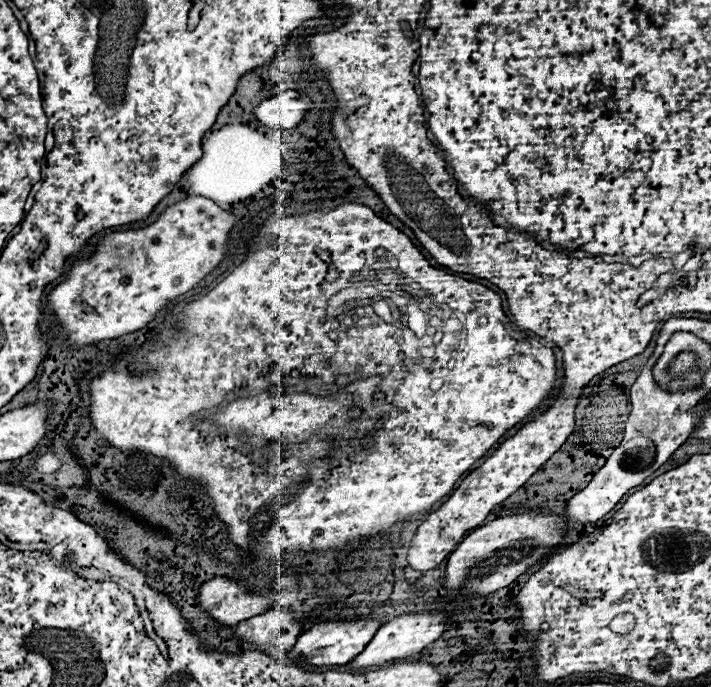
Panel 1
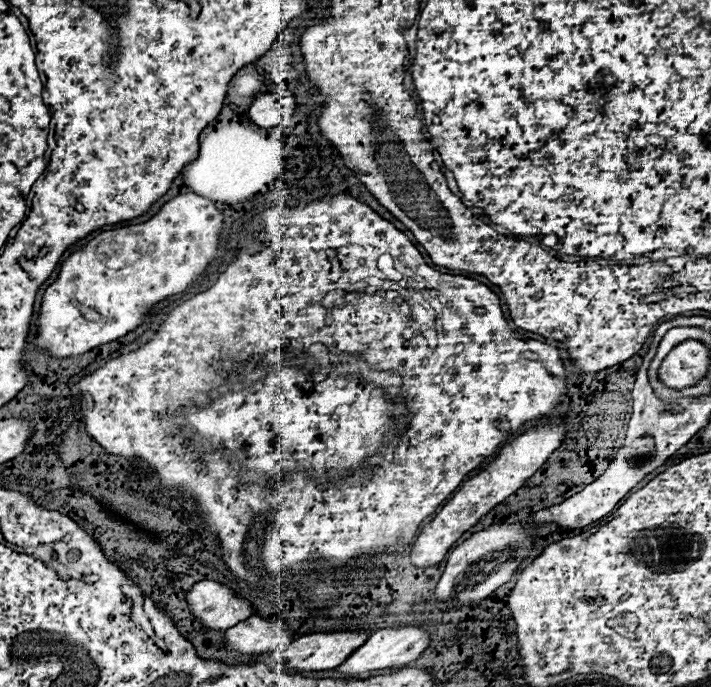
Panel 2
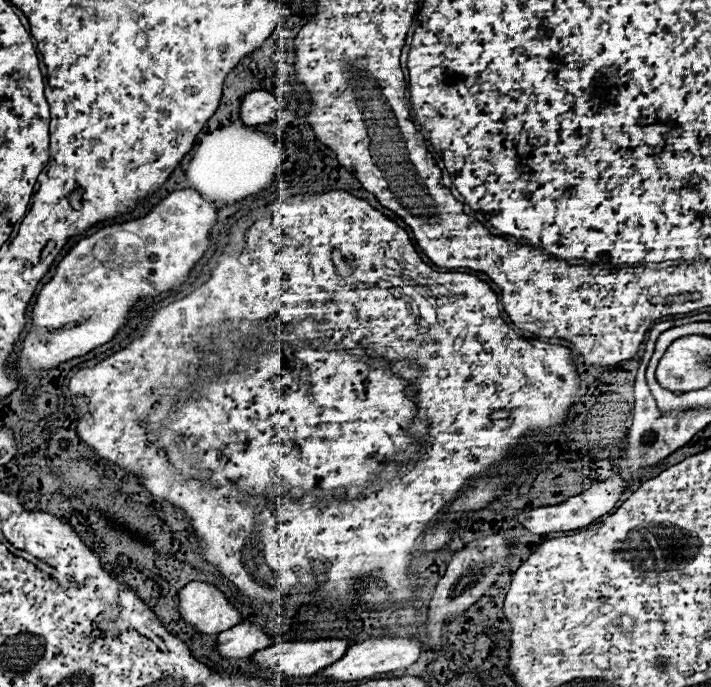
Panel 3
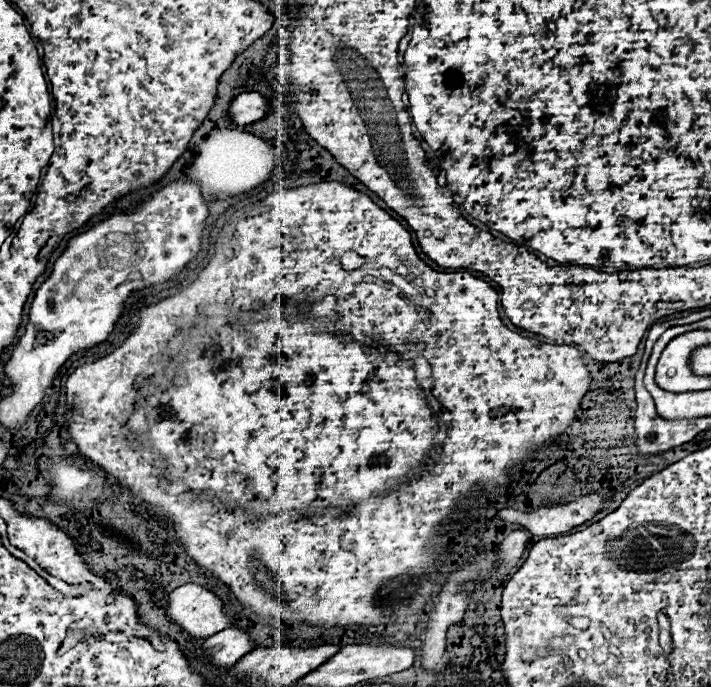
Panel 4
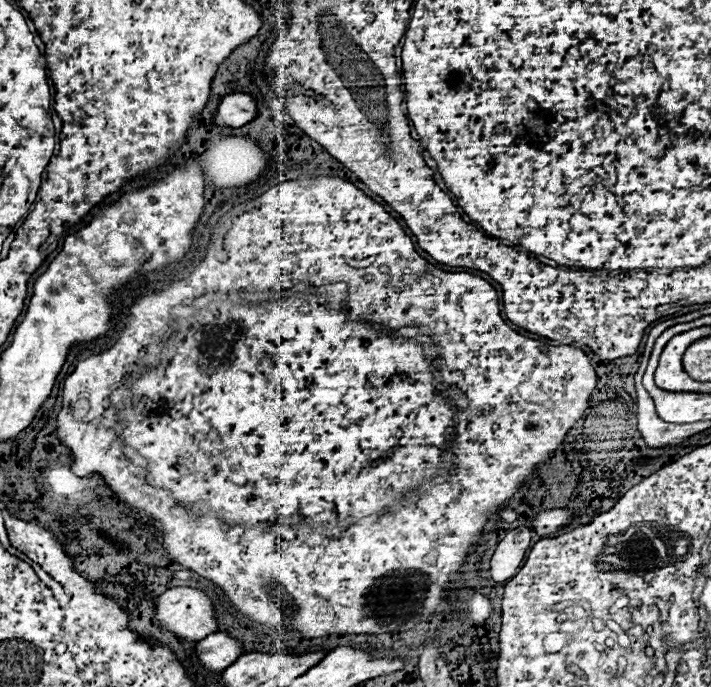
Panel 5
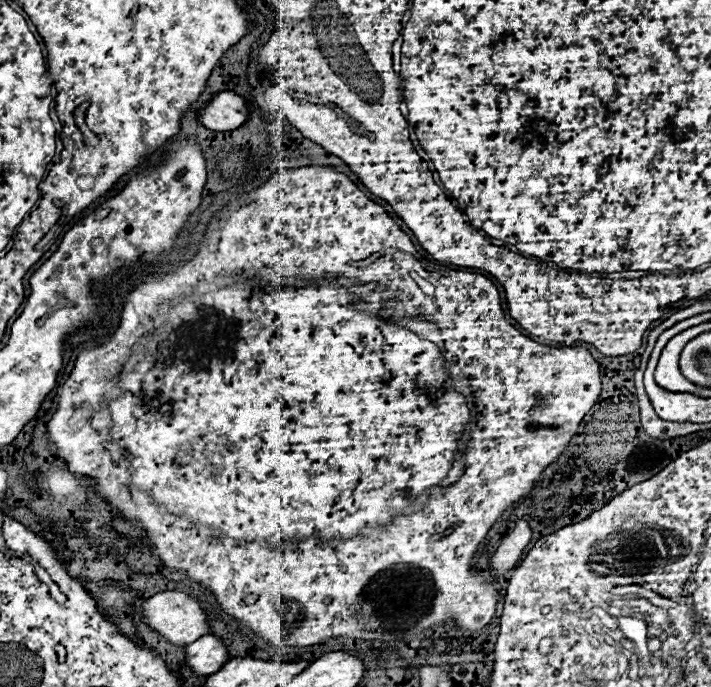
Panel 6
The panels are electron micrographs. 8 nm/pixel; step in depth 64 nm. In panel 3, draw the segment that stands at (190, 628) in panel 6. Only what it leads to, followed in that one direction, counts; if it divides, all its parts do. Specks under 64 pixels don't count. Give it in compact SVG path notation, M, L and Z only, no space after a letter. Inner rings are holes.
M190 582L178 592L180 618L200 634L220 634L240 622L240 614L224 594L204 582Z

